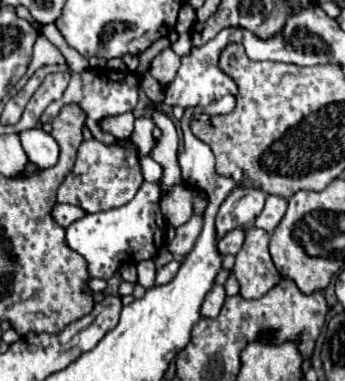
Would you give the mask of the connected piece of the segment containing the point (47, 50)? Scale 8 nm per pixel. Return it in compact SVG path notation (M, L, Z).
M39 36L33 46L33 60L29 64L27 78L29 78L29 74L33 74L37 68L41 68L45 64L65 64L65 58L45 36Z

